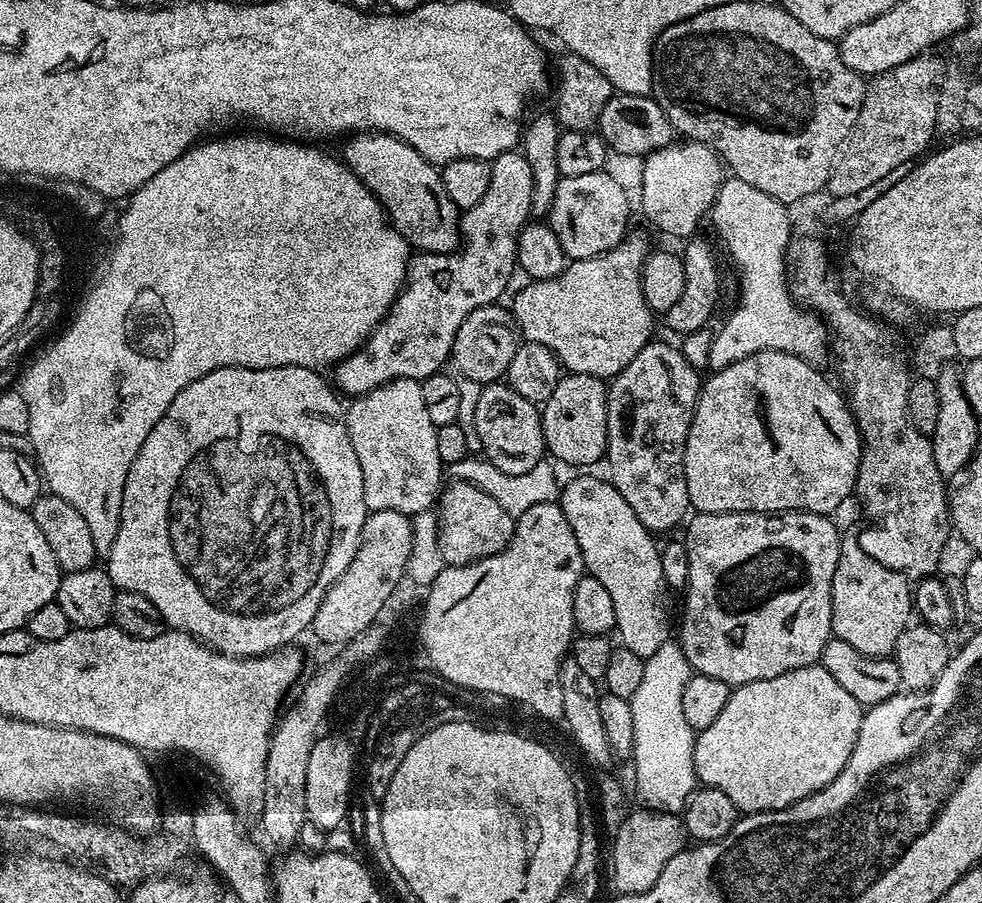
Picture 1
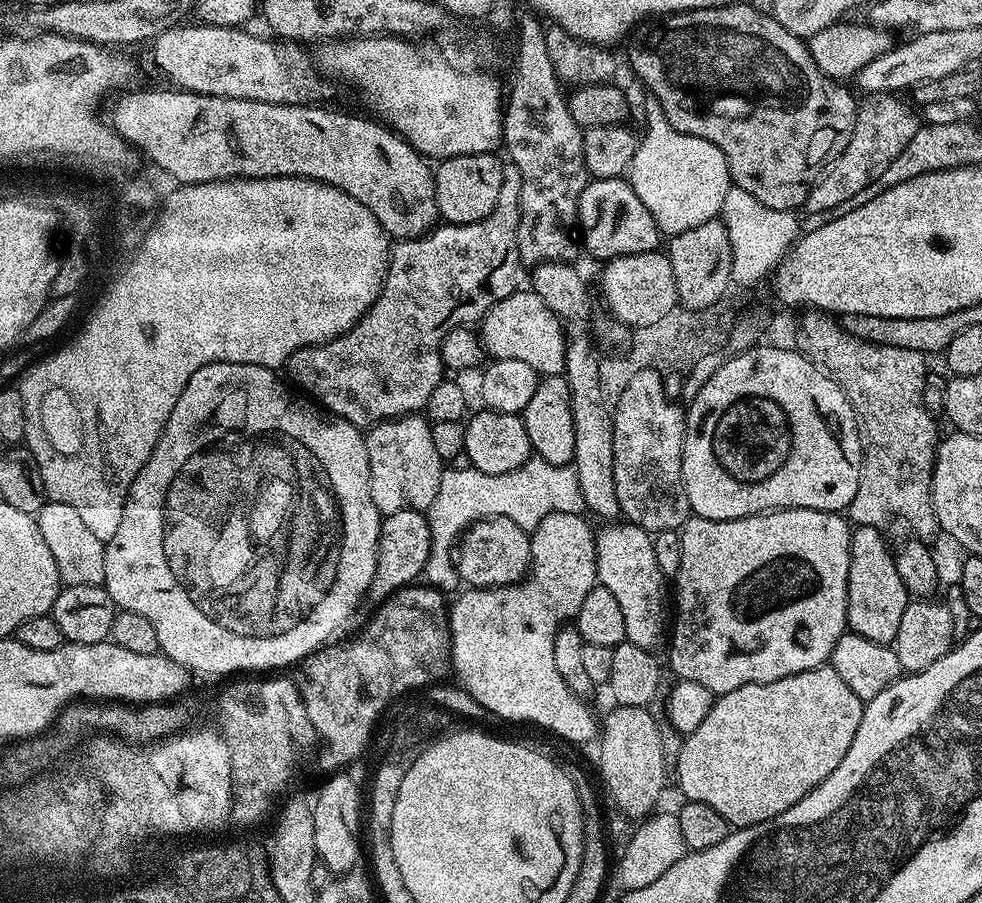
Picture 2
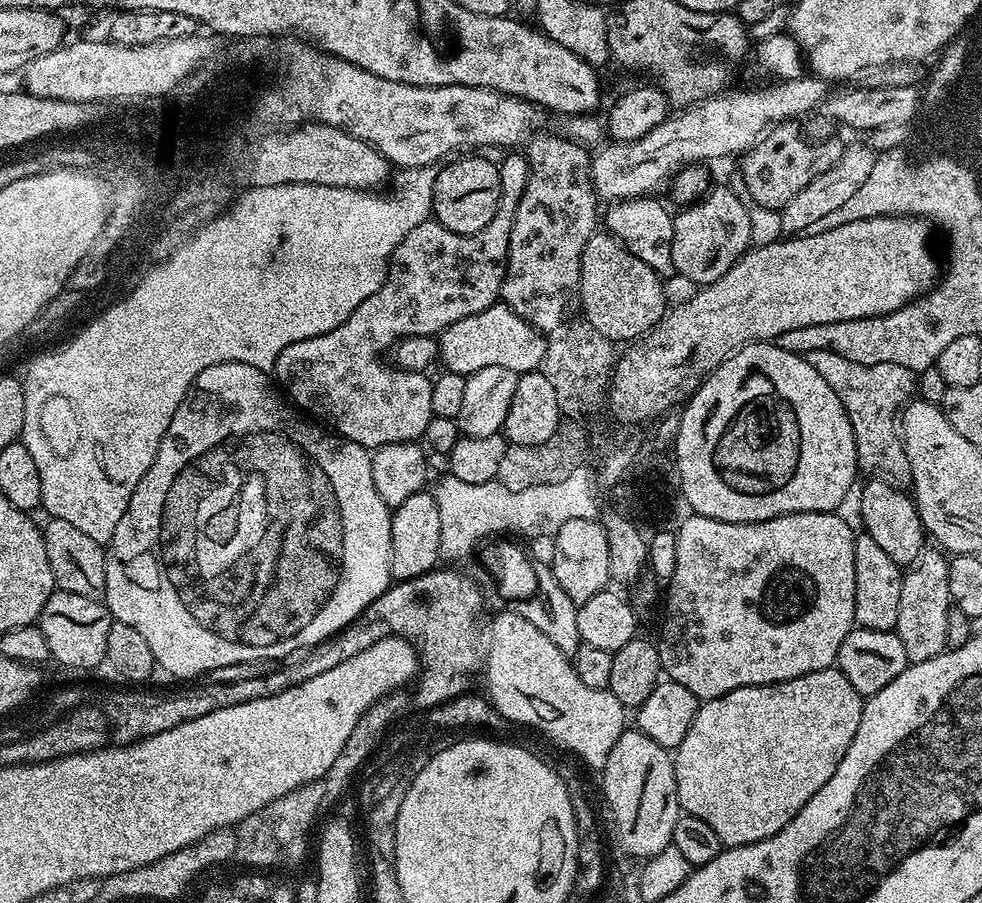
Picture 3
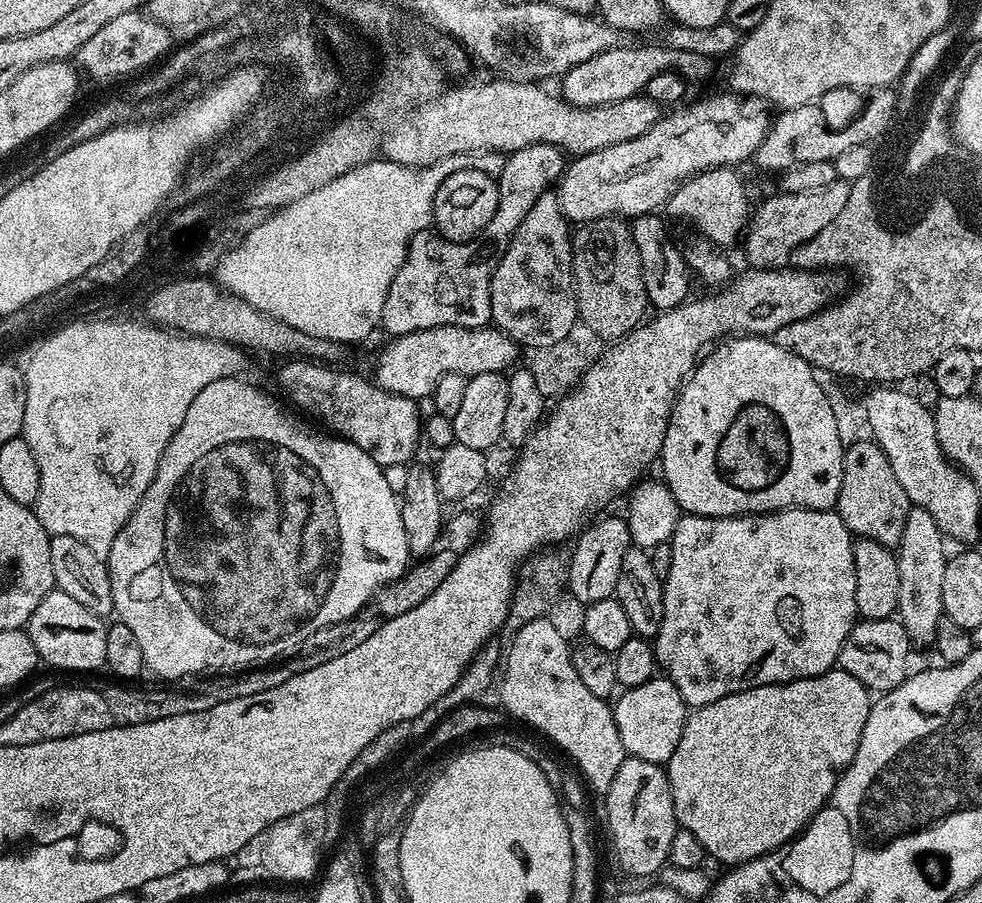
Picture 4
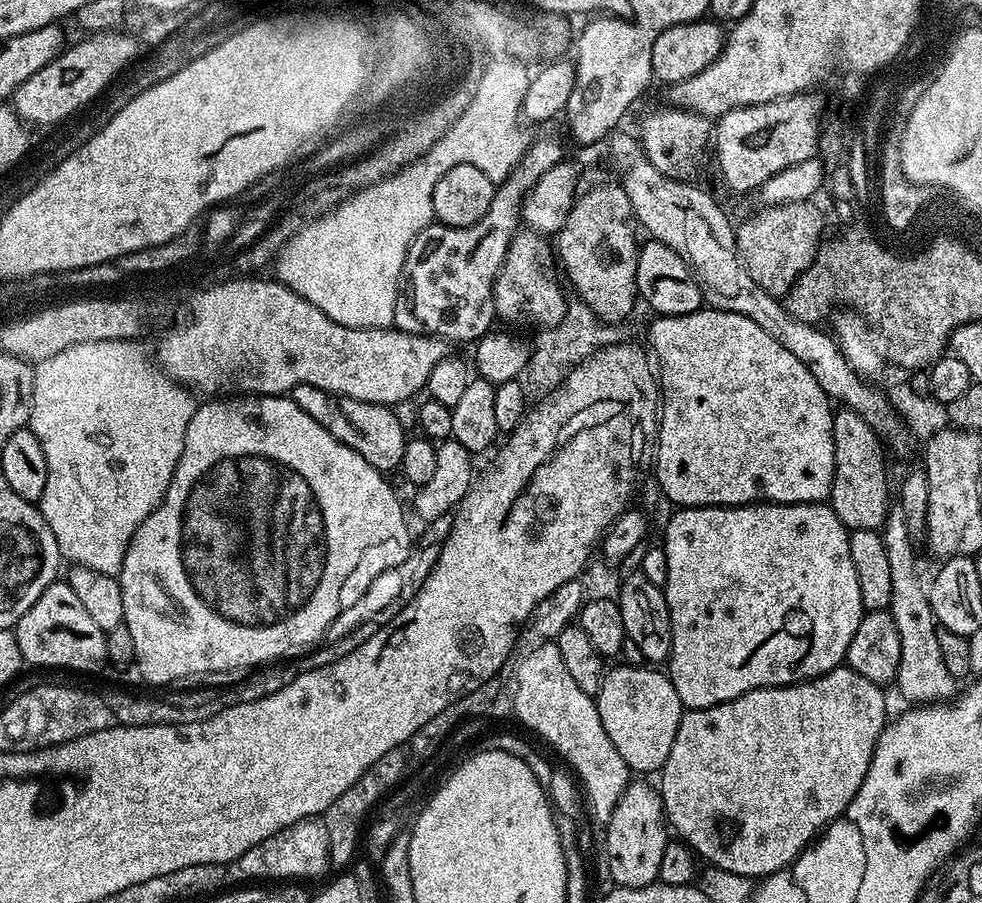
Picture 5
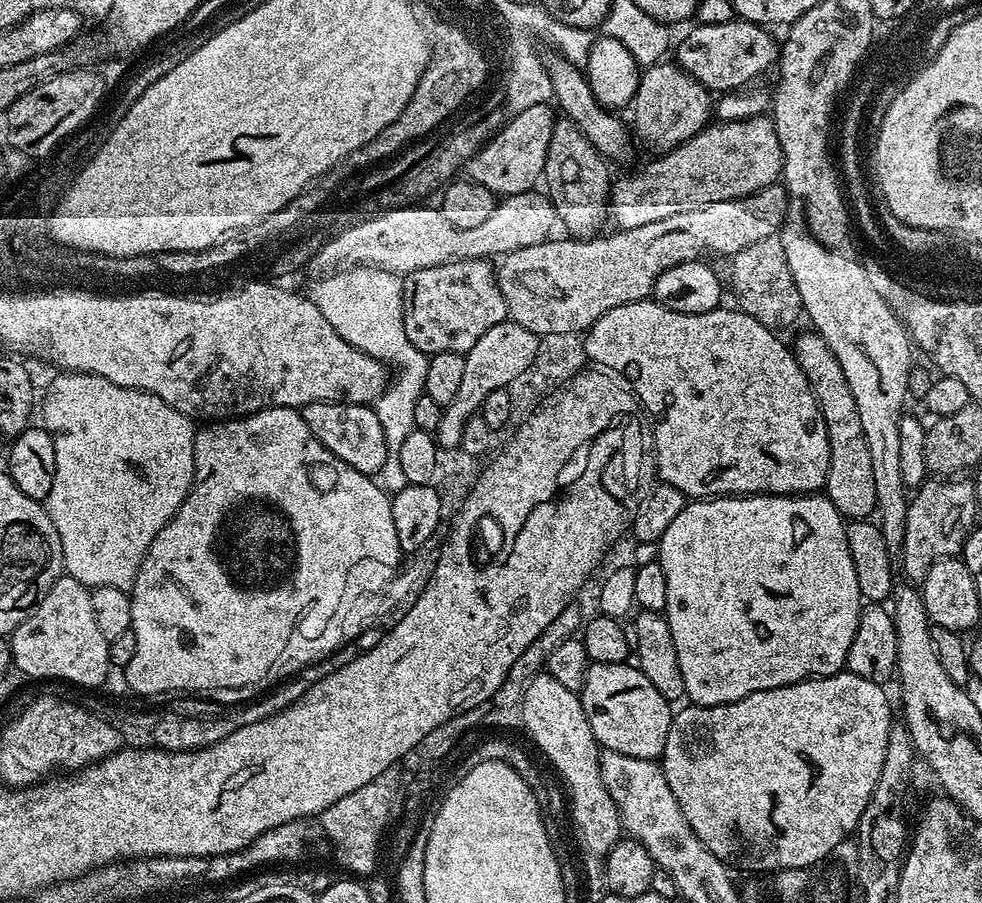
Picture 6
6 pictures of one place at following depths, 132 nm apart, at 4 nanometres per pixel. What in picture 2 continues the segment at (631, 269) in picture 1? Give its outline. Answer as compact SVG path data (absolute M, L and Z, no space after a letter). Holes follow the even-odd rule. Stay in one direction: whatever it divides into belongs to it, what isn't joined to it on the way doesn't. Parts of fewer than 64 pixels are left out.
M513 290L509 296L502 298L478 324L478 335L484 351L492 360L516 358L534 366L541 377L558 376L564 370L564 345L566 337L564 326L552 313L550 306L542 302L538 293L531 290Z

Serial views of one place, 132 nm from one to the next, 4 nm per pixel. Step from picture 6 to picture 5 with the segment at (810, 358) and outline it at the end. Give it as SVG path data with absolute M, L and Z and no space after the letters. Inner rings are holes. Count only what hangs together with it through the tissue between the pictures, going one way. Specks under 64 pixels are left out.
M840 410L833 415L834 478L830 506L844 527L858 530L880 530L888 517L888 468L884 465L881 437L857 412Z

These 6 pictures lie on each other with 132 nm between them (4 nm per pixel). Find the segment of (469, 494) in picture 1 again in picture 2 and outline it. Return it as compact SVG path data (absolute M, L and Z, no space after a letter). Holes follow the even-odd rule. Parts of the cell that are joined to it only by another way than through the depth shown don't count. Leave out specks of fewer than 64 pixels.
M486 516L474 521L460 536L456 568L465 585L473 588L495 588L497 584L519 584L532 563L532 541L529 533L510 518Z

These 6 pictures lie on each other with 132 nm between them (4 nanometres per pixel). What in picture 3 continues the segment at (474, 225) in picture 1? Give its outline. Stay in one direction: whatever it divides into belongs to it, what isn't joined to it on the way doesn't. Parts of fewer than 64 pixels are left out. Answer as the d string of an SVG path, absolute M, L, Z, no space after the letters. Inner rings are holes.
M520 150L509 151L505 155L509 156L499 161L498 210L494 218L490 218L490 222L478 230L478 234L459 236L447 232L435 219L423 220L393 250L392 257L388 259L388 273L380 289L370 294L370 298L366 298L366 302L362 302L362 306L358 306L358 310L354 310L346 322L321 336L306 338L302 342L290 342L286 350L278 354L274 369L275 383L286 396L288 391L287 399L301 413L320 422L329 420L333 424L331 427L344 439L358 442L358 446L369 450L387 444L416 442L423 437L426 426L430 426L433 418L430 406L432 380L423 372L407 372L387 363L384 365L380 355L383 352L385 355L393 344L407 336L436 336L454 322L470 314L478 314L500 300L500 287L508 265L510 230L514 226L514 214L518 210L518 202L522 202L528 181L528 157L523 151L516 151Z

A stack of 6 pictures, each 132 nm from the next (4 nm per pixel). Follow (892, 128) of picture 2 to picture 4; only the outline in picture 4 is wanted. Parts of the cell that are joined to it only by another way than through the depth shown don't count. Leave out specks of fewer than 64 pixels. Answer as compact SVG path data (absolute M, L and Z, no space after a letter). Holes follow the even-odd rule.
M837 178L830 186L822 186L818 190L809 192L781 191L779 195L770 197L757 212L755 209L751 213L742 245L744 244L744 252L748 255L747 263L753 268L785 267L791 261L792 253L797 248L802 248L806 242L810 242L810 238L814 238L814 234L826 230L826 226L830 226L830 222L834 222L834 218L838 218L838 214L842 214L842 210L846 206L846 198L850 198L850 184L847 180Z

